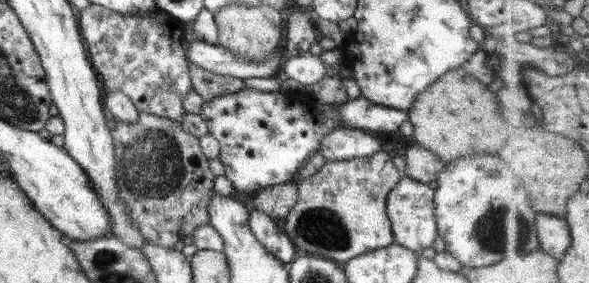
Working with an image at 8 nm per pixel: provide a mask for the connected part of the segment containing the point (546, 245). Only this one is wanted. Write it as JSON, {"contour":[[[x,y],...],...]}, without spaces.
{"contour":[[[540,214],[538,232],[542,250],[556,258],[564,258],[572,246],[572,234],[568,220]]]}

